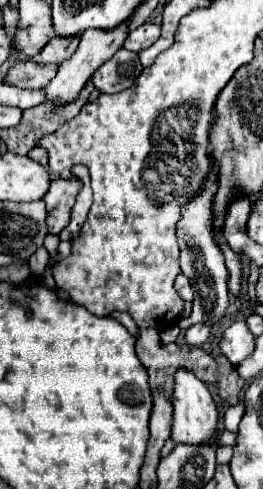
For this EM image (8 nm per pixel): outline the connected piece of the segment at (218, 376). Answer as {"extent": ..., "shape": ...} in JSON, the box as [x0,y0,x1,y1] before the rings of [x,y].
{"extent":[135,329,245,405],"shape":[[[139,329],[135,351],[137,351],[139,361],[143,363],[143,367],[149,373],[149,389],[151,389],[151,393],[163,391],[163,395],[171,401],[171,393],[173,393],[173,385],[175,385],[175,373],[177,373],[177,369],[183,367],[183,369],[195,373],[197,379],[201,379],[203,383],[213,383],[217,387],[217,395],[223,401],[227,401],[229,405],[237,405],[239,391],[245,385],[245,381],[239,377],[237,369],[223,355],[213,357],[205,349],[193,347],[193,345],[185,345],[185,343],[159,345],[159,333],[151,331],[151,329]]]}

